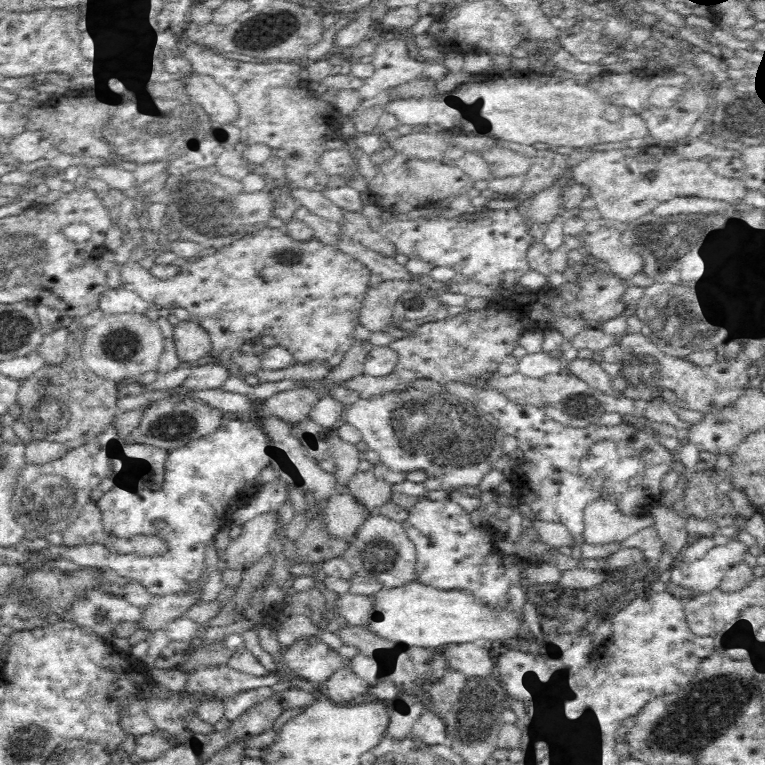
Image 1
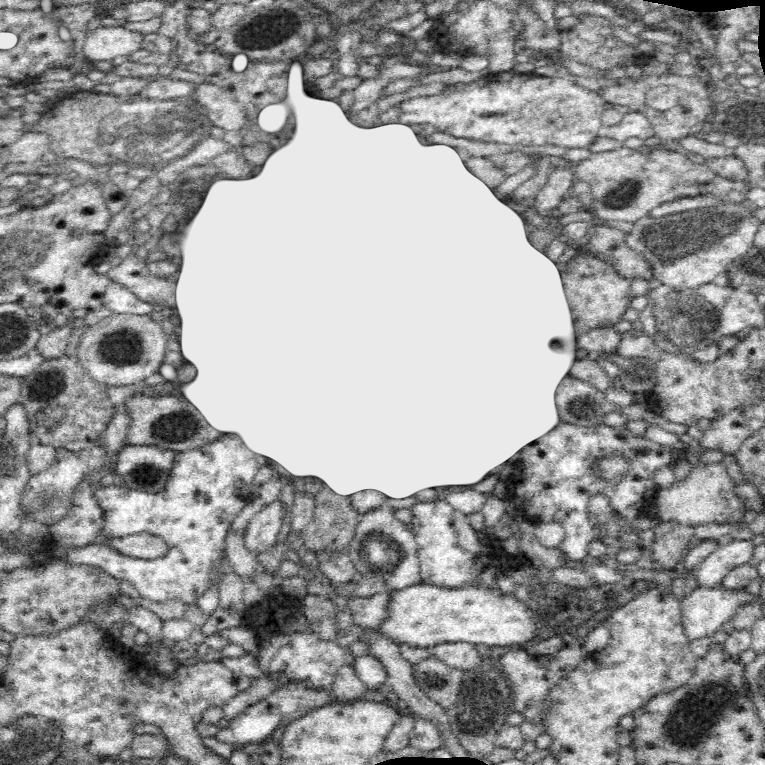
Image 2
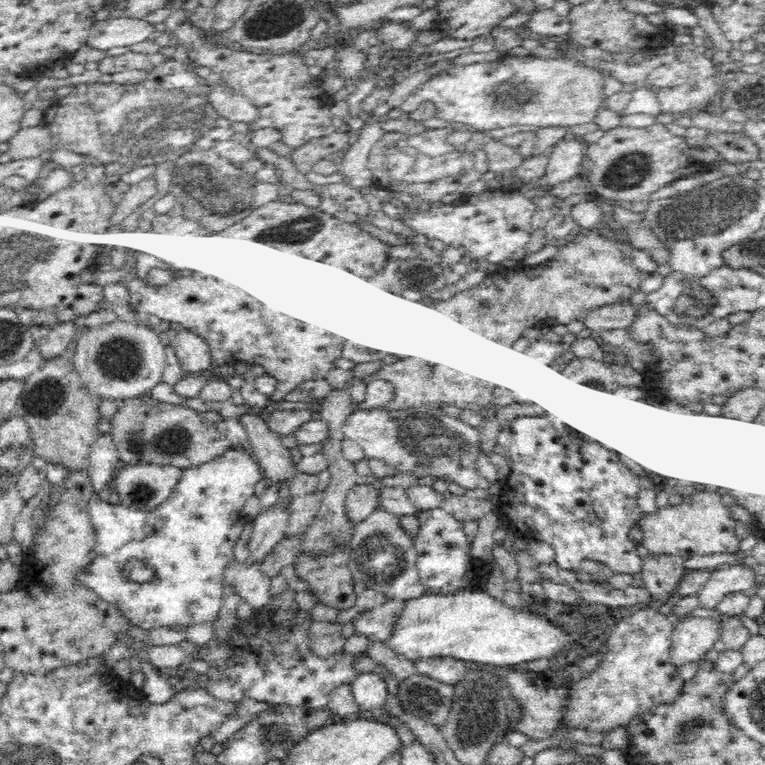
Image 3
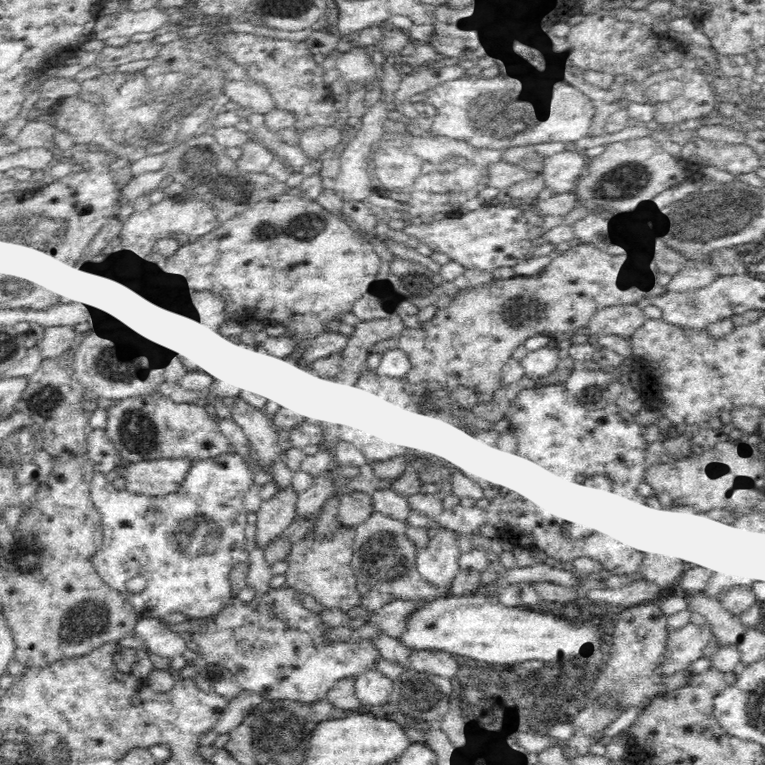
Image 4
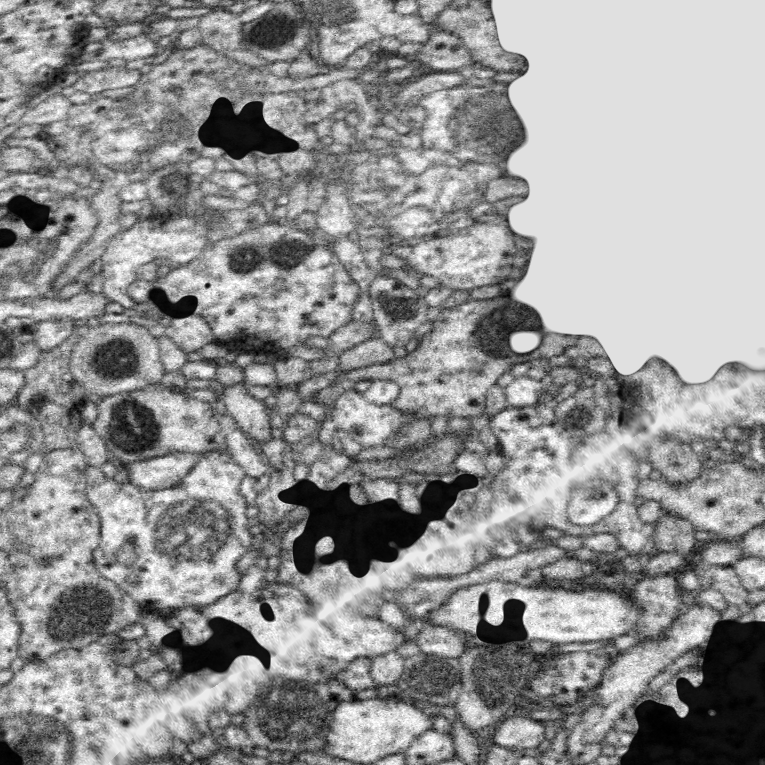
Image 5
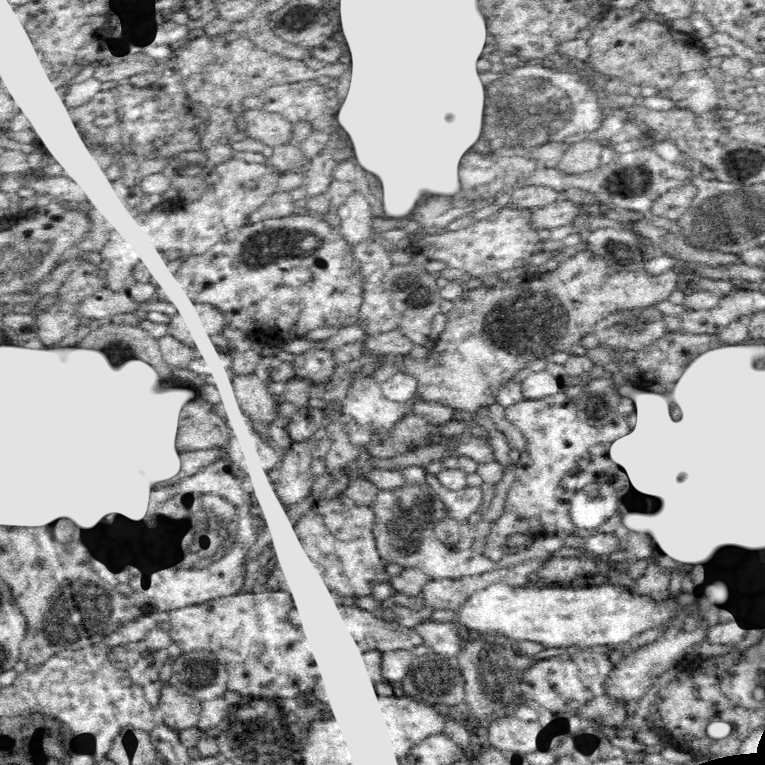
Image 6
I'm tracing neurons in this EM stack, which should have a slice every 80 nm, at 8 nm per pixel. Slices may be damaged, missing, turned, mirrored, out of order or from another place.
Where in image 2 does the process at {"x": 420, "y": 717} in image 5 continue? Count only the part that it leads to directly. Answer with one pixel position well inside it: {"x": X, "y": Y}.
{"x": 332, "y": 742}

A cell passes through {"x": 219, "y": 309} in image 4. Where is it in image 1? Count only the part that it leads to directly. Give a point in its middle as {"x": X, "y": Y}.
{"x": 192, "y": 341}

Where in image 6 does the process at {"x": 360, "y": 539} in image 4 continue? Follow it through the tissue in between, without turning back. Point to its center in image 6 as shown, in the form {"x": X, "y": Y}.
{"x": 405, "y": 520}

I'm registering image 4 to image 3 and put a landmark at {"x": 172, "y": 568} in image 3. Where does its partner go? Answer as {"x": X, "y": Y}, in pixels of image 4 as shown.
{"x": 175, "y": 557}

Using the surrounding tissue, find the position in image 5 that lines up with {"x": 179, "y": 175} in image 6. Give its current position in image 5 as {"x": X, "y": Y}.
{"x": 159, "y": 186}

